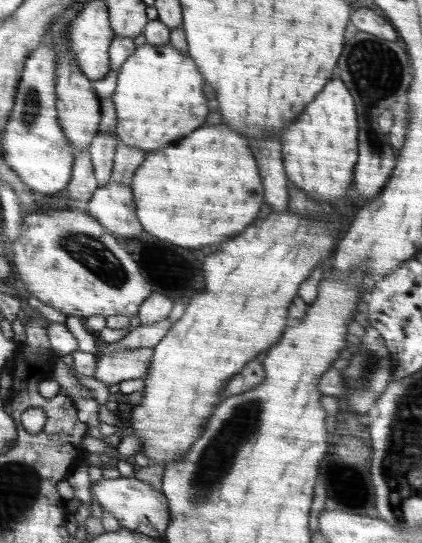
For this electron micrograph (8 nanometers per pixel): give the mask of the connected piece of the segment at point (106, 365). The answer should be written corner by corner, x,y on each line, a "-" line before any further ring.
135,348
101,355
93,378
107,386
123,380
144,379
153,366
153,354
153,348

